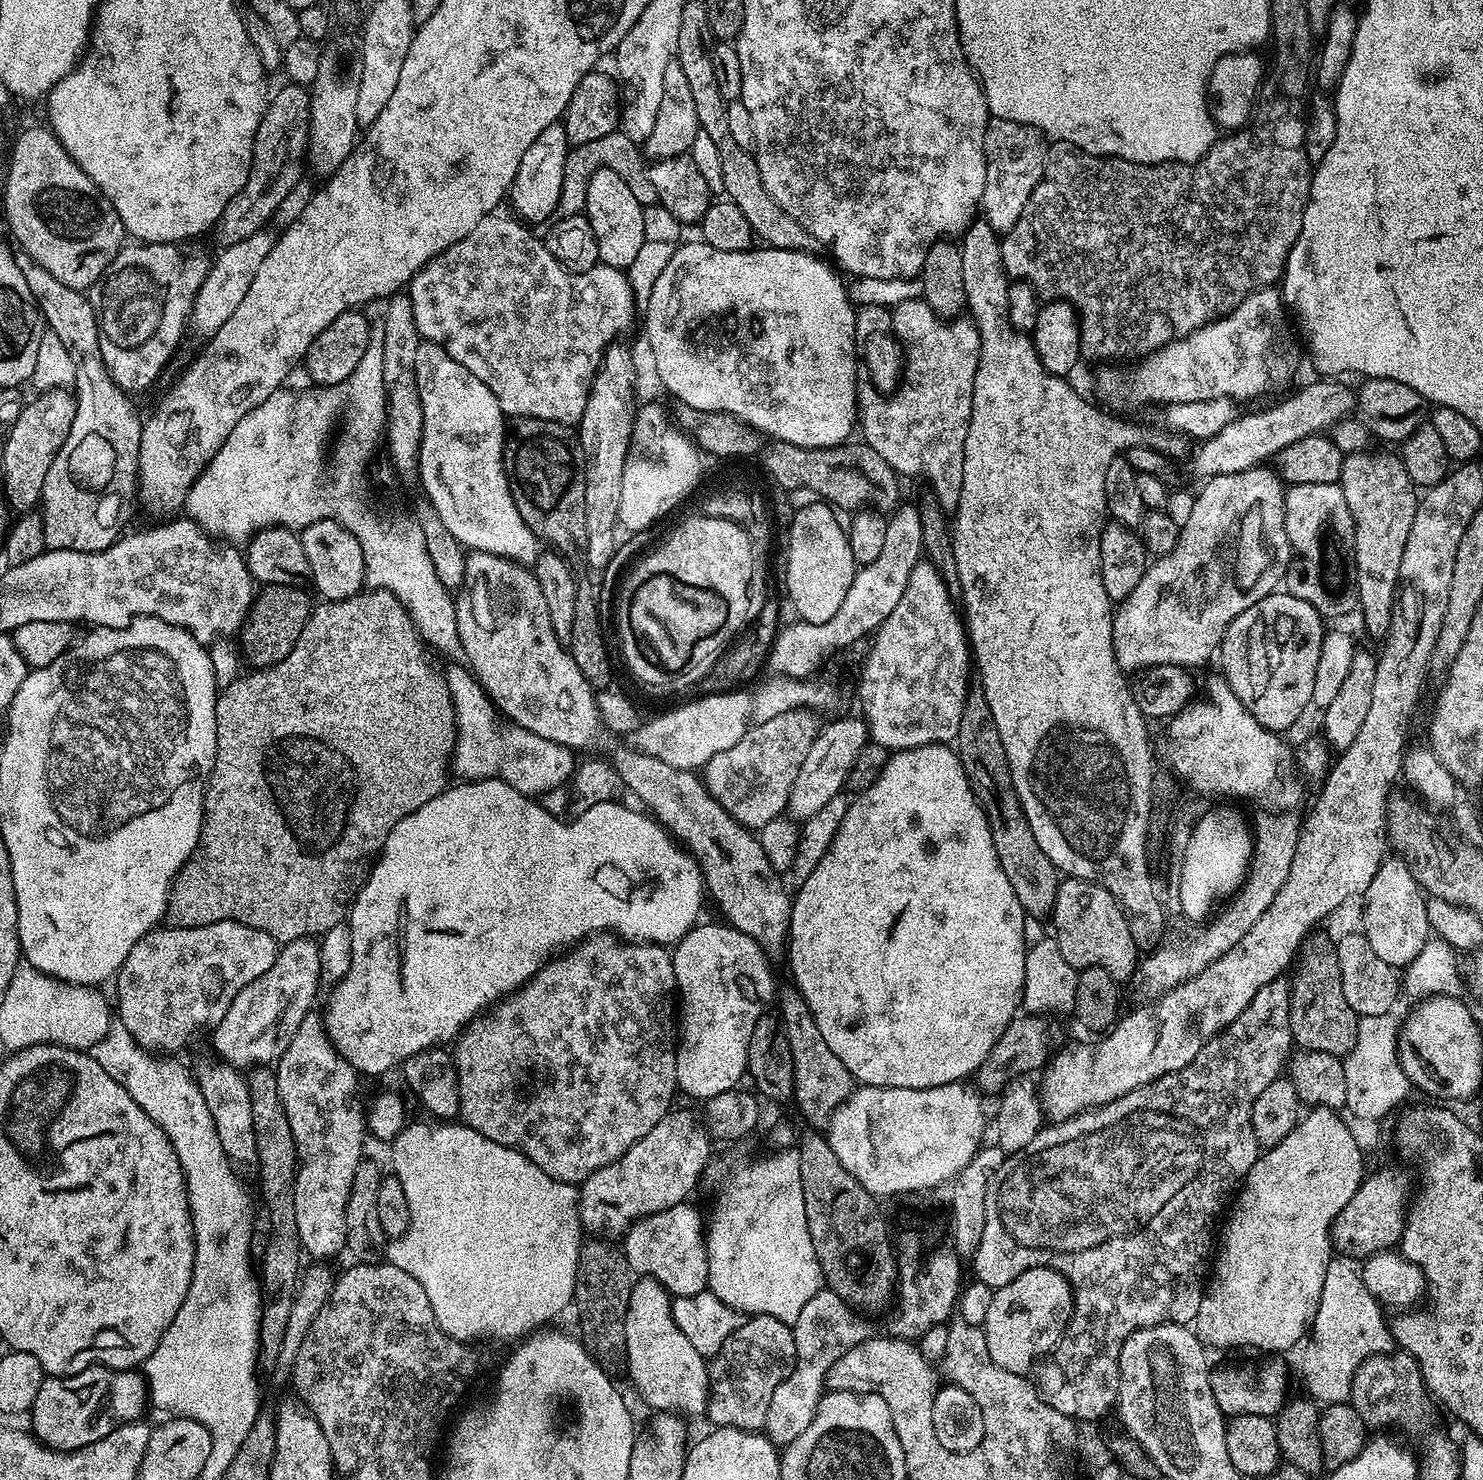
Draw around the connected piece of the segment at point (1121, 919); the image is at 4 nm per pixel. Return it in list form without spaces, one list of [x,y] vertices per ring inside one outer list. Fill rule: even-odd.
[[[1077,876],[1061,879],[1050,921],[1062,957],[1070,966],[1077,970],[1101,968],[1117,982],[1131,981],[1135,977],[1138,971],[1138,949],[1134,938],[1130,938],[1130,926],[1119,902],[1101,884],[1080,880]]]

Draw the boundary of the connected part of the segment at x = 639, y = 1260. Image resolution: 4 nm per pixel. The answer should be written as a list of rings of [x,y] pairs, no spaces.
[[[685,1202],[650,1214],[632,1225],[622,1237],[622,1251],[629,1269],[637,1277],[659,1284],[672,1298],[698,1294],[708,1287],[706,1220],[690,1205]]]

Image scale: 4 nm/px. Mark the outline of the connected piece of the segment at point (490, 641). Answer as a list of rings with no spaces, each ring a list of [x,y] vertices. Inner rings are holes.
[[[469,551],[465,555],[464,561],[466,562],[464,583],[455,597],[458,638],[462,642],[464,660],[467,667],[470,669],[472,675],[475,676],[480,687],[488,695],[489,700],[496,705],[497,709],[511,723],[530,730],[530,734],[538,734],[538,738],[550,738],[550,742],[558,742],[558,746],[566,746],[573,750],[594,747],[603,736],[606,736],[606,729],[601,723],[599,707],[596,705],[597,693],[594,691],[594,687],[590,681],[582,676],[582,671],[578,670],[574,658],[566,650],[565,645],[556,637],[556,631],[550,622],[550,610],[546,610],[546,594],[542,594],[542,586],[538,582],[535,571],[529,570],[523,564],[517,564],[515,560],[508,560],[504,556],[495,556],[494,554],[486,554],[485,552]]]

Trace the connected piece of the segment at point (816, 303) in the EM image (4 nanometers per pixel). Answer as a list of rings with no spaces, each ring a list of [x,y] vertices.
[[[697,242],[697,244],[681,243],[679,247],[673,251],[670,262],[666,262],[666,270],[662,270],[662,274],[658,274],[658,282],[654,282],[654,290],[650,294],[650,298],[646,301],[645,310],[642,312],[642,324],[644,320],[644,332],[648,335],[648,344],[652,347],[652,360],[656,363],[656,372],[660,375],[660,380],[664,383],[664,388],[679,403],[686,406],[694,406],[694,410],[718,410],[719,412],[729,412],[737,416],[742,422],[746,422],[752,428],[756,428],[765,437],[771,438],[776,442],[785,444],[793,444],[802,448],[837,448],[840,444],[845,443],[849,439],[848,436],[858,428],[858,387],[856,388],[856,368],[858,372],[858,357],[856,355],[856,313],[857,305],[854,304],[849,296],[849,289],[846,287],[846,280],[843,275],[827,259],[819,260],[819,255],[811,252],[799,252],[798,250],[782,250],[781,248],[770,248],[767,246],[753,246],[747,252],[731,252],[730,250],[714,250],[714,246]]]

